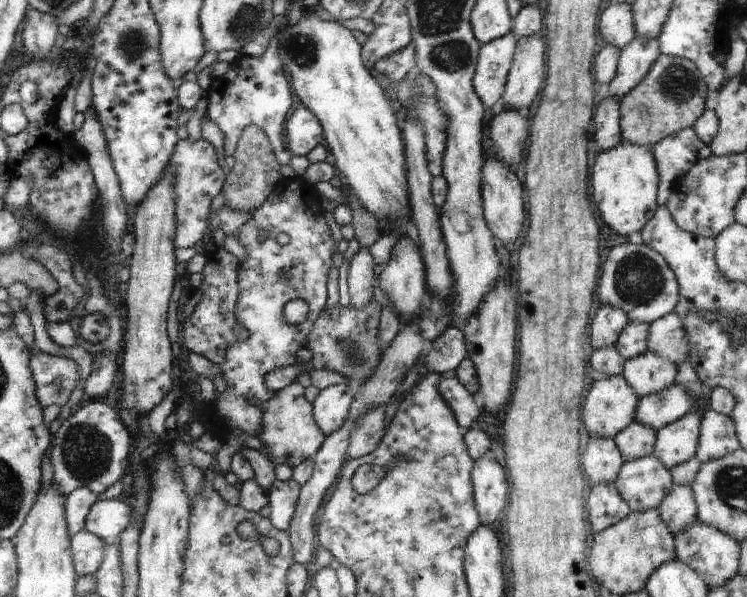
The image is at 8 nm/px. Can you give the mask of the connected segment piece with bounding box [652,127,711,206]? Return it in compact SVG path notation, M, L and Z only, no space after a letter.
M684 128L676 134L668 134L652 147L652 156L658 166L658 205L663 206L670 196L676 178L682 178L694 164L711 156L708 145L704 144L693 128Z

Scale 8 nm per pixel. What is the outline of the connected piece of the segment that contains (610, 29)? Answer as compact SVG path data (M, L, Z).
M611 2L599 16L598 35L603 43L624 48L636 37L632 4Z

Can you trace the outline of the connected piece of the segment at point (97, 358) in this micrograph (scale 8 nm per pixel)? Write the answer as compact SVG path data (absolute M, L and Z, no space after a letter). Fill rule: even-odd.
M98 352L92 356L92 370L84 382L84 392L89 400L100 400L111 389L117 368L116 352Z

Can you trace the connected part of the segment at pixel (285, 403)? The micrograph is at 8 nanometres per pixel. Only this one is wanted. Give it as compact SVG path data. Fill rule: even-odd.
M297 382L276 392L271 400L260 402L256 406L262 410L262 432L257 438L264 444L263 454L275 465L287 465L294 469L307 459L313 458L327 438L316 425L313 418L312 403L304 396L305 389Z

